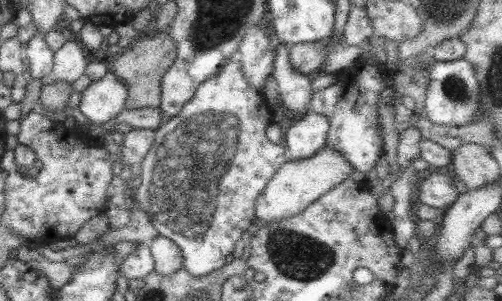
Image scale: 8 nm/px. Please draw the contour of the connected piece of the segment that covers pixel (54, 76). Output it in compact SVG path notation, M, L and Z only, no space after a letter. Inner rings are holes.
M66 41L65 44L54 52L52 71L42 78L41 83L46 86L56 81L64 81L72 86L81 79L86 71L86 57L81 43Z

